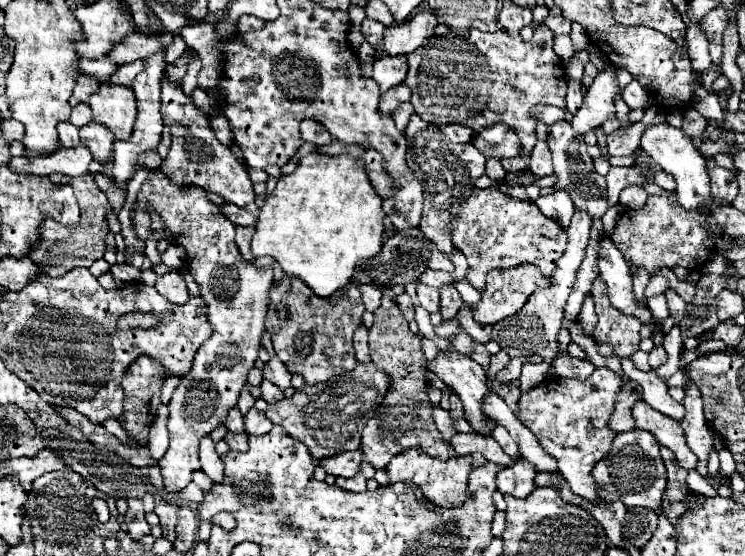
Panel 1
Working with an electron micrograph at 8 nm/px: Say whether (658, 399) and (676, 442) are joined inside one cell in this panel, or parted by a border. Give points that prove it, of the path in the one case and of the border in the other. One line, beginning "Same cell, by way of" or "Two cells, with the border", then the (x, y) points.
Two cells, with the border (641, 399), (644, 399), (660, 414), (669, 416), (681, 423)

